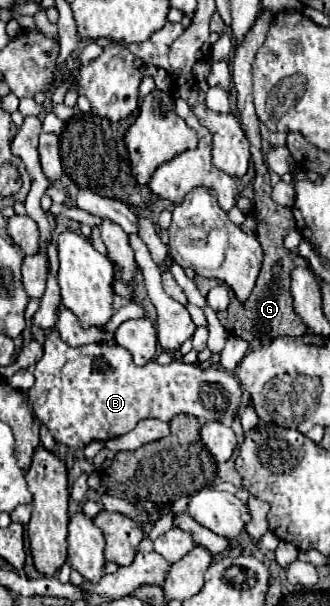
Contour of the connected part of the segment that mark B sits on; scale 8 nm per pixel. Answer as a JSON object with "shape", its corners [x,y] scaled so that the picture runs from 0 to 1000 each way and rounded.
{"shape":[[[161,545],[161,548],[142,554],[142,561],[136,561],[136,584],[130,584],[130,591],[106,601],[100,620],[106,620],[106,634],[100,634],[100,640],[82,647],[82,657],[88,657],[88,663],[94,663],[100,677],[106,677],[106,686],[148,706],[148,713],[155,713],[155,719],[167,723],[173,733],[191,729],[191,733],[209,736],[209,739],[252,739],[252,736],[264,736],[264,733],[282,729],[282,726],[312,726],[312,729],[318,729],[318,726],[373,719],[379,713],[403,710],[403,706],[415,703],[415,696],[445,693],[445,690],[476,690],[476,693],[512,696],[512,693],[518,693],[524,686],[536,686],[536,683],[579,683],[579,686],[591,686],[591,690],[609,693],[609,696],[688,696],[688,700],[694,700],[706,690],[724,686],[724,680],[730,680],[730,673],[736,673],[736,660],[730,660],[736,644],[730,644],[730,634],[724,634],[724,627],[718,627],[700,614],[688,614],[688,611],[670,611],[670,607],[615,611],[615,607],[603,607],[597,601],[561,601],[555,594],[524,594],[524,597],[506,601],[506,604],[482,604],[476,597],[452,597],[445,604],[409,604],[403,594],[397,594],[397,584],[391,584],[379,574],[355,571],[355,568],[342,568],[342,571],[330,571],[330,568],[258,568],[258,571],[239,571],[239,574],[215,574],[215,571],[203,571],[203,568],[173,554],[167,545]]]}

